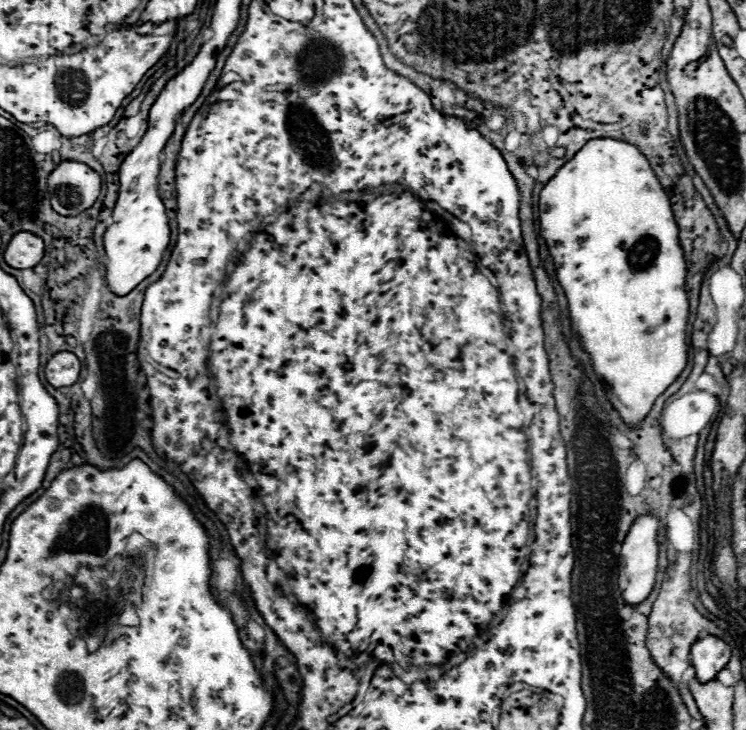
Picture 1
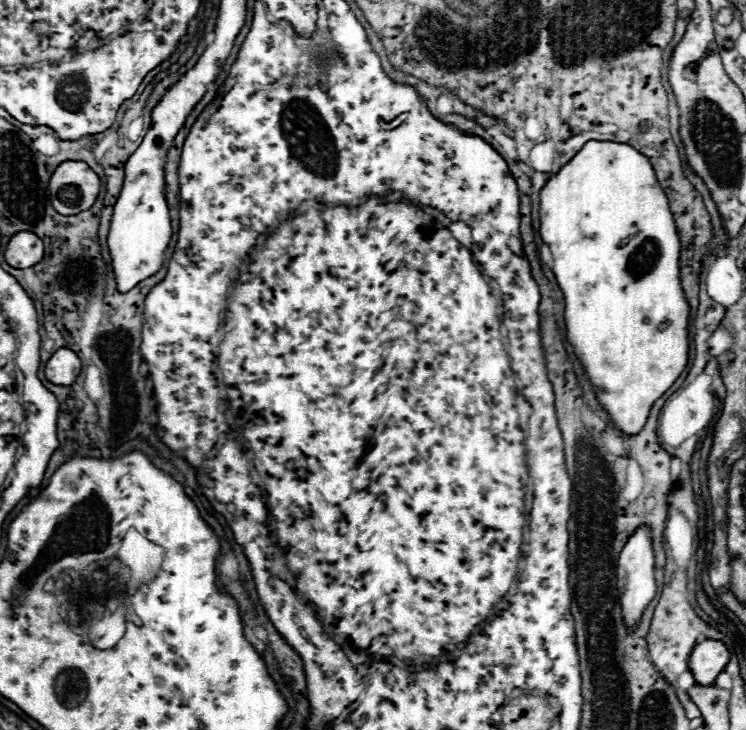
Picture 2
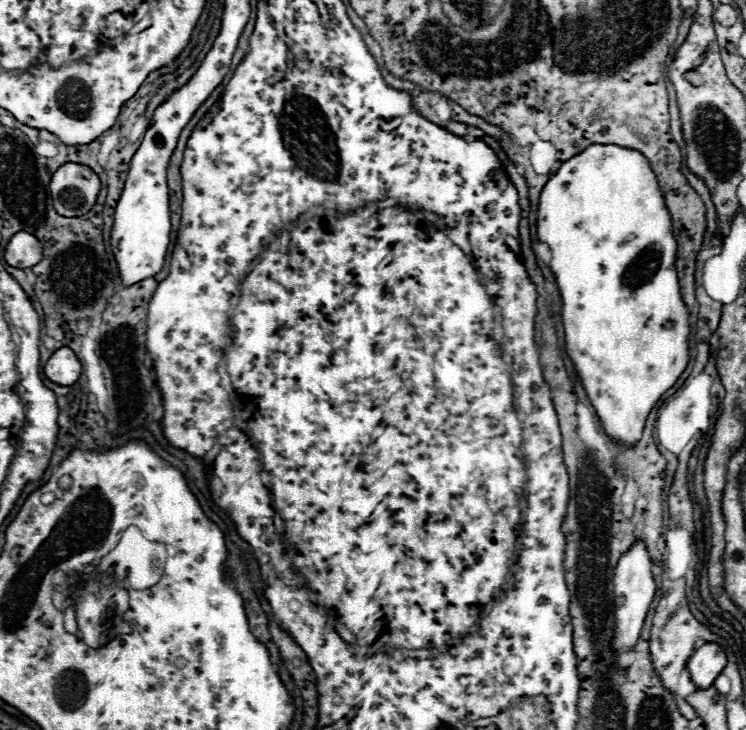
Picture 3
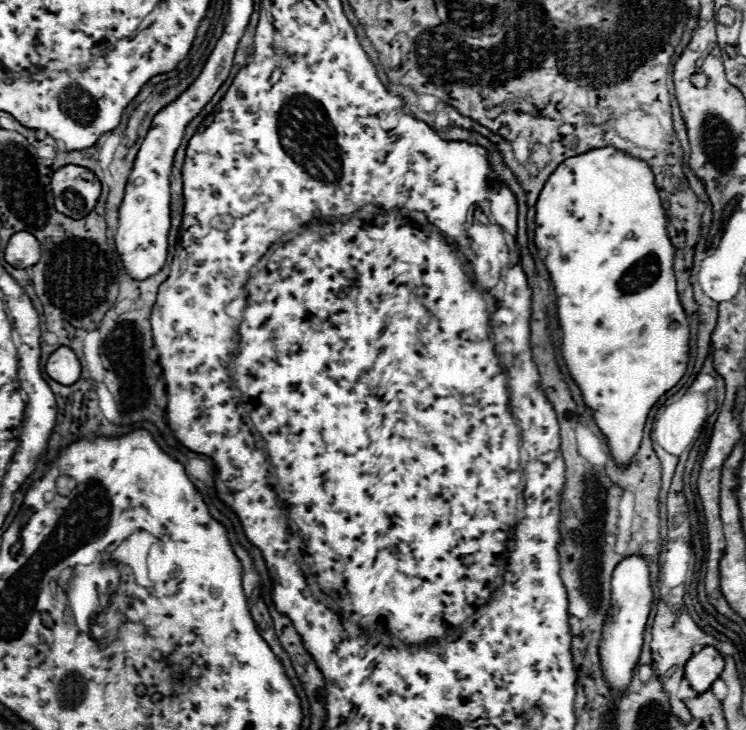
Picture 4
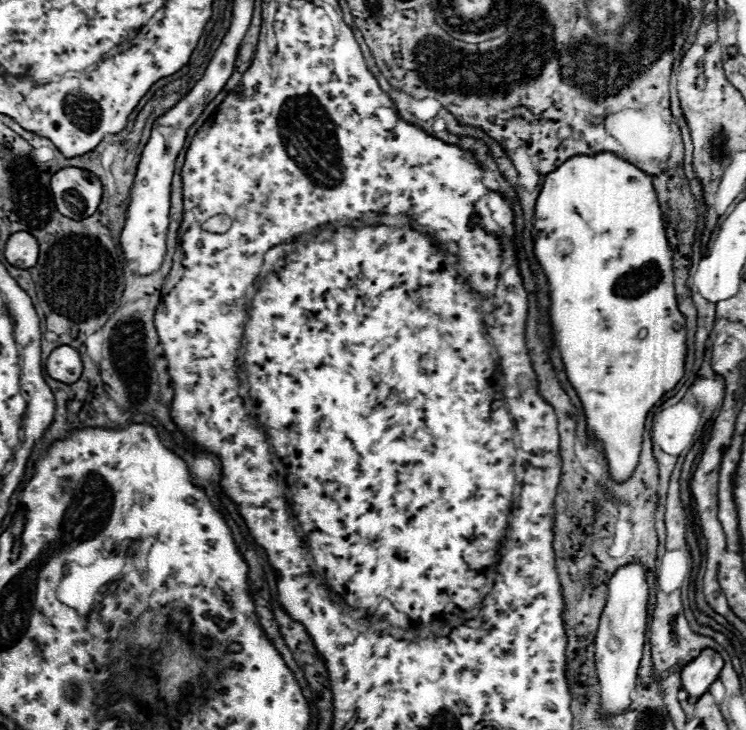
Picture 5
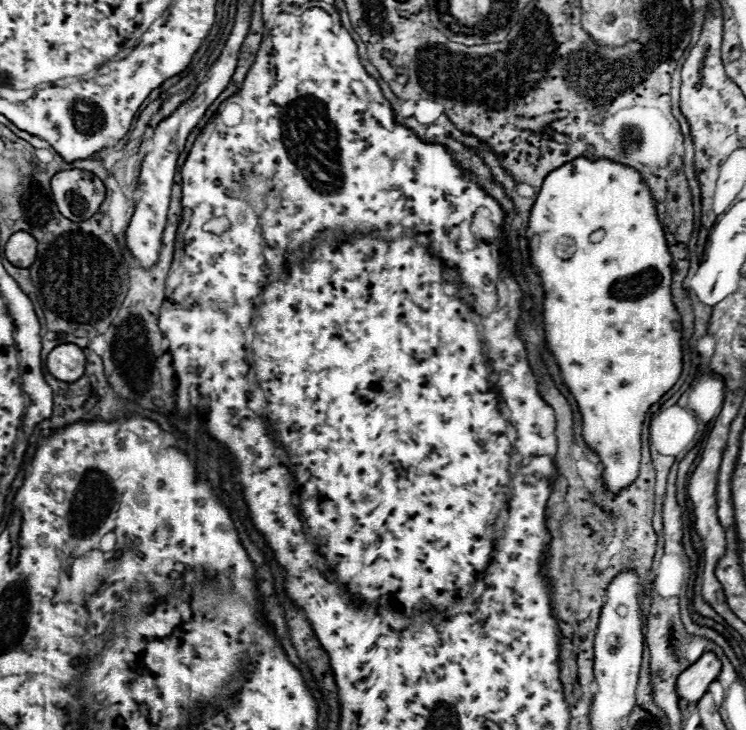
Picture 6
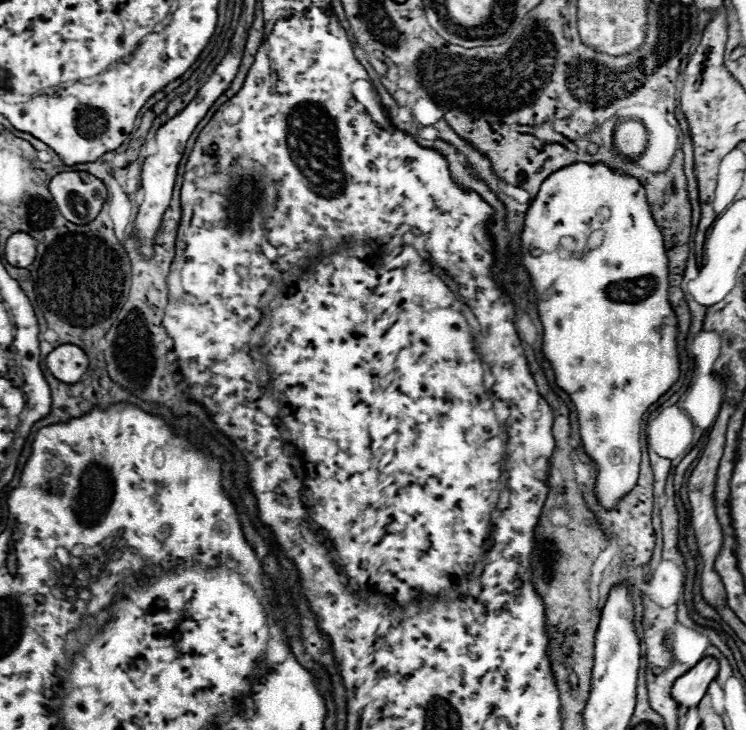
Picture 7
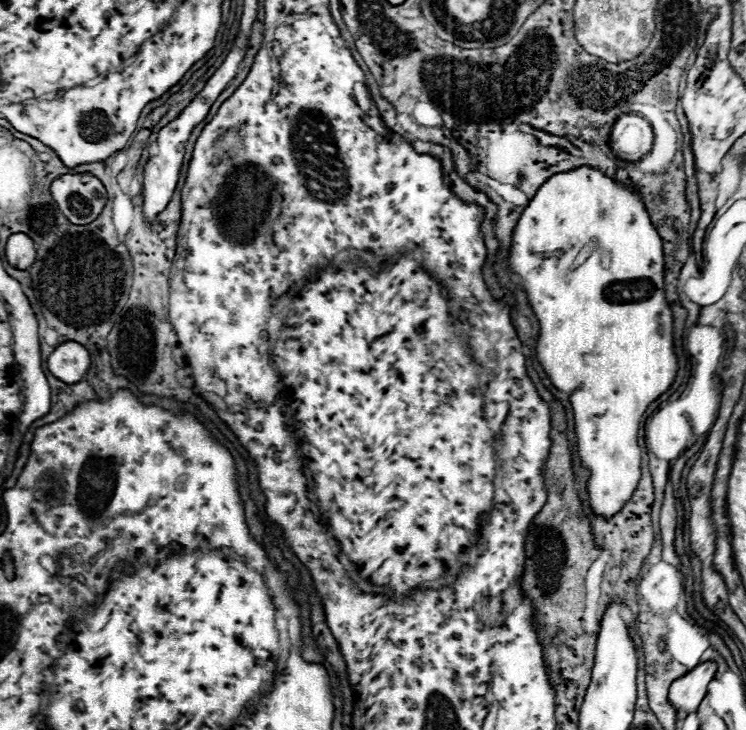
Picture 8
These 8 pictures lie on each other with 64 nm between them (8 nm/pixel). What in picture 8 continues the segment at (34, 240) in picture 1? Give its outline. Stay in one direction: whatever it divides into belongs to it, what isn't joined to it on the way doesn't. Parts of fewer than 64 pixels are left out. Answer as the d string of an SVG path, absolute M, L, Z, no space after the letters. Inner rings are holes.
M22 232L12 234L8 238L8 244L6 244L6 260L18 270L30 268L36 260L36 250L34 250L32 238L28 238Z

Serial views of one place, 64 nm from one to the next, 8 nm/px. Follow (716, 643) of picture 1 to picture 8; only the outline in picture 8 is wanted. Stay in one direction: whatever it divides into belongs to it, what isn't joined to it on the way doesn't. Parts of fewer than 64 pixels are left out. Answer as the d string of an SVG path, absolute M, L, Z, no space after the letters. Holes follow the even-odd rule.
M702 662L692 672L688 672L684 678L678 678L672 682L668 692L668 702L676 710L696 712L702 698L706 696L706 688L710 680L716 674L716 662Z

